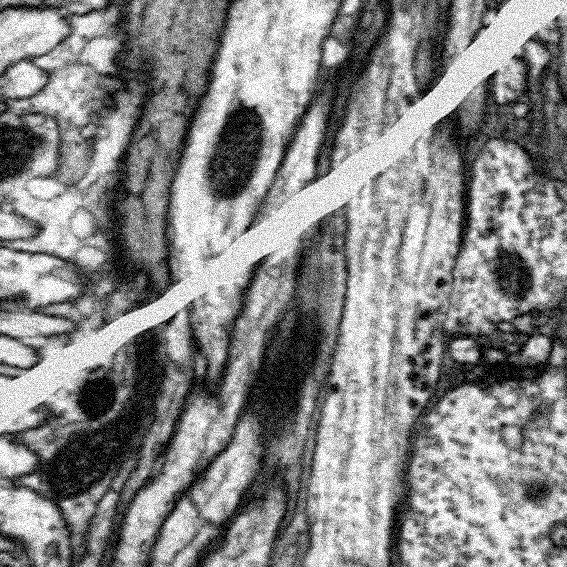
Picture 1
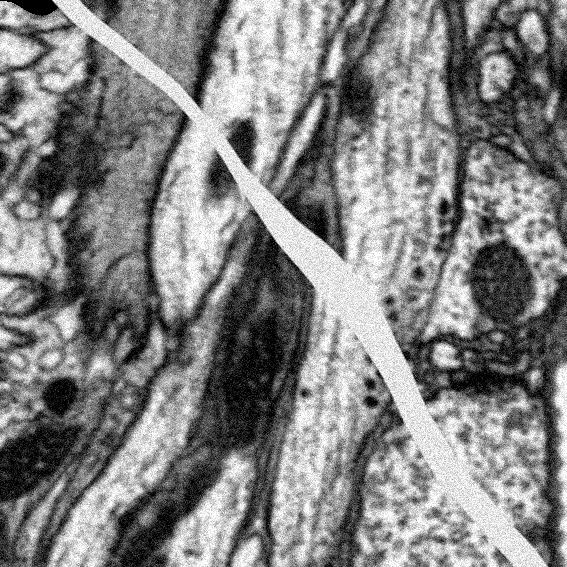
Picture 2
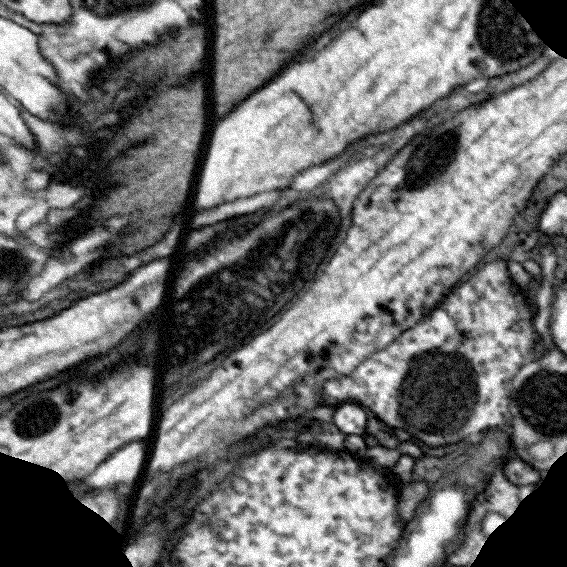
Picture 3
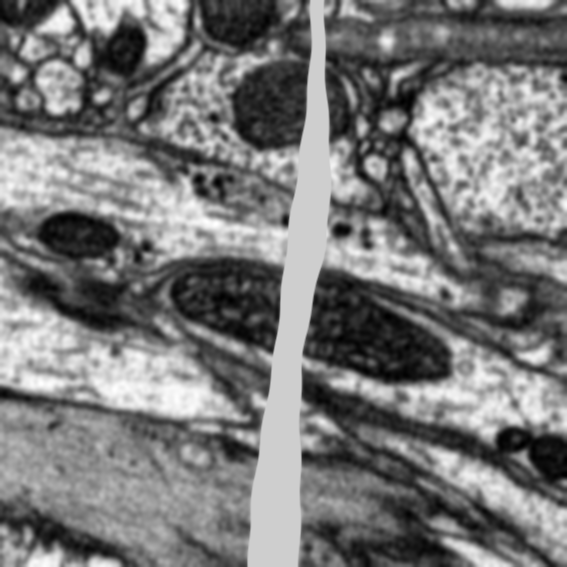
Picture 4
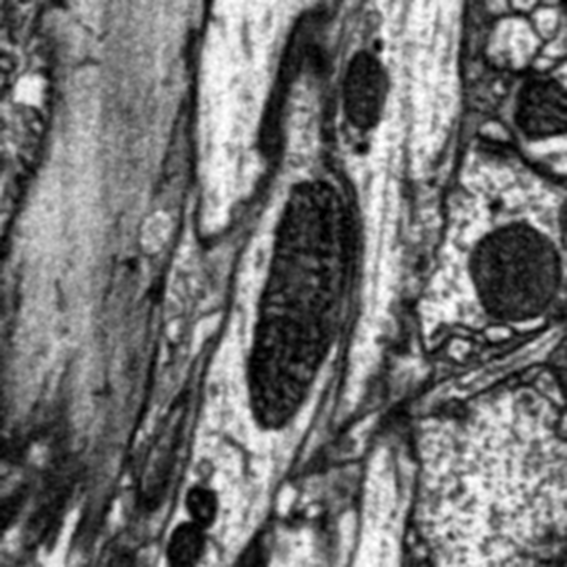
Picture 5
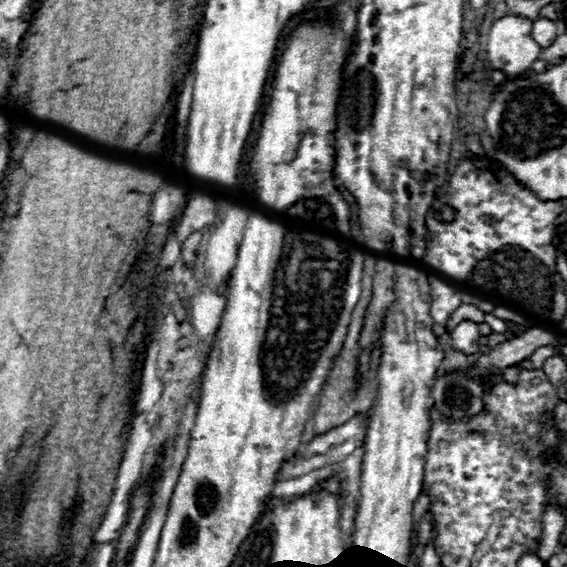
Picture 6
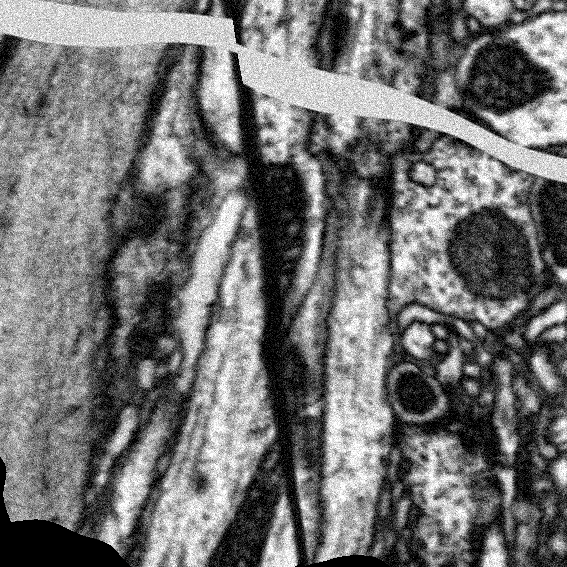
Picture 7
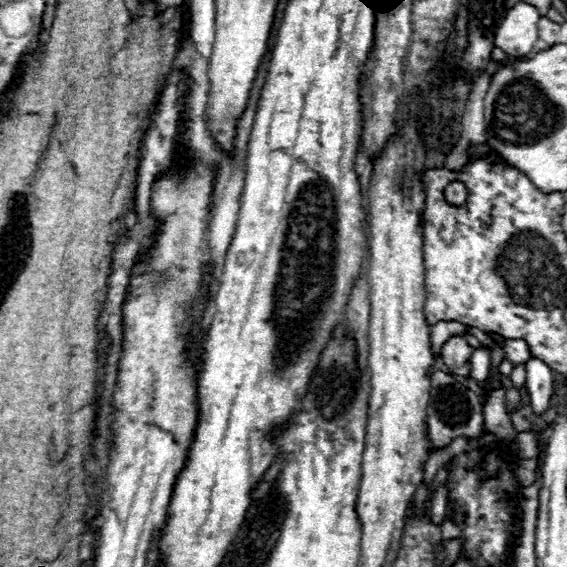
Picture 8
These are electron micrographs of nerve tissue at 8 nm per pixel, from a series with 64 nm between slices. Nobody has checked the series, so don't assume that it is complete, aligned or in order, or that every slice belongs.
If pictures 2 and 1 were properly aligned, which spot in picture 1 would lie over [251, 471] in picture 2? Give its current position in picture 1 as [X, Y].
[290, 466]

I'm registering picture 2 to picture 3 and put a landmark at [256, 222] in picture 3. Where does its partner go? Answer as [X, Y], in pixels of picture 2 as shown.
[244, 261]

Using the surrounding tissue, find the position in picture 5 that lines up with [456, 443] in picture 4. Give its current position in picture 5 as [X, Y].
[191, 449]

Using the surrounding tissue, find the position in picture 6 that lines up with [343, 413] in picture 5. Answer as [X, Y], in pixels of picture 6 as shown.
[348, 402]

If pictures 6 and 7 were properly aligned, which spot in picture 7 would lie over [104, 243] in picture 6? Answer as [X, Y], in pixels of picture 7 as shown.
[84, 245]

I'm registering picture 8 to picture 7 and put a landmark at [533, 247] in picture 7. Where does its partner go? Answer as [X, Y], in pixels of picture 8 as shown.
[566, 260]

